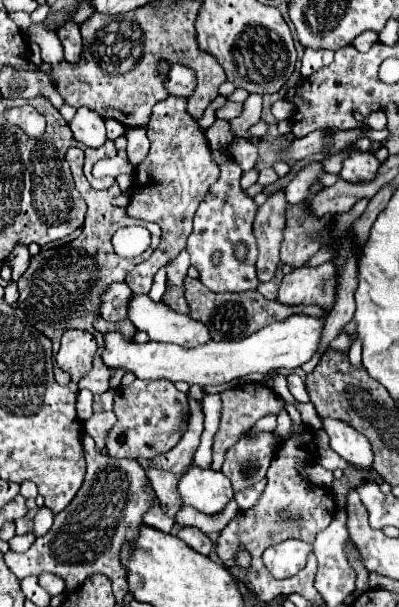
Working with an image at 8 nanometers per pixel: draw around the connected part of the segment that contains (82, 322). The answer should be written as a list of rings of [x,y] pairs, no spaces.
[[[77,147],[67,149],[65,159],[71,167],[75,185],[87,203],[85,223],[83,223],[81,235],[77,239],[69,241],[63,247],[41,249],[37,255],[31,257],[29,269],[17,281],[19,309],[23,309],[23,313],[27,315],[27,321],[31,321],[31,325],[35,329],[45,333],[53,341],[53,347],[59,347],[61,335],[67,329],[83,329],[83,331],[93,333],[101,347],[101,343],[105,343],[105,339],[103,339],[103,333],[99,333],[93,327],[93,323],[95,323],[95,319],[101,317],[103,293],[107,293],[107,287],[111,283],[125,281],[127,273],[147,257],[127,261],[127,259],[115,257],[115,251],[111,249],[111,233],[115,233],[115,229],[119,229],[123,225],[137,223],[135,219],[131,219],[125,213],[125,207],[113,205],[113,199],[121,195],[119,185],[115,183],[105,191],[93,189],[89,185],[87,177],[83,175],[83,151]]]

